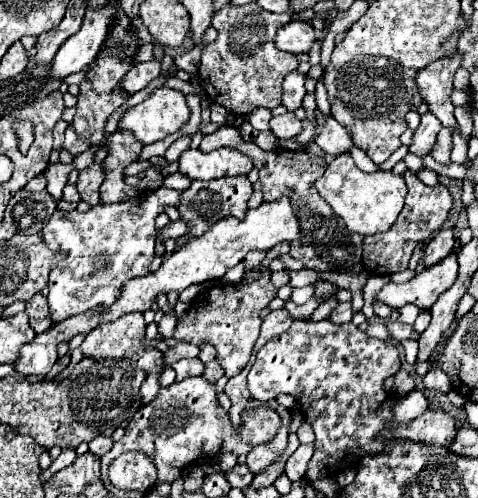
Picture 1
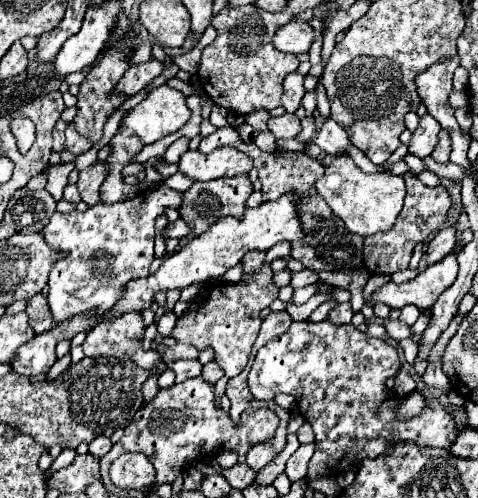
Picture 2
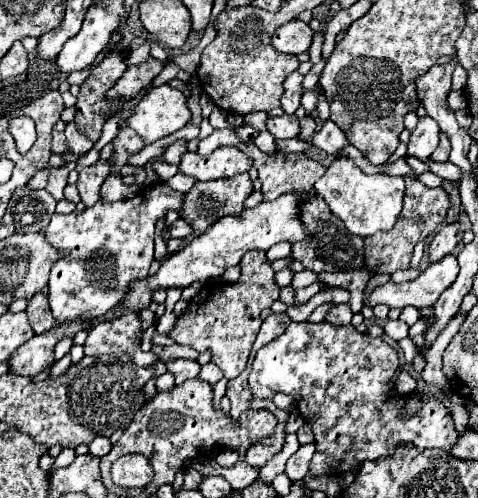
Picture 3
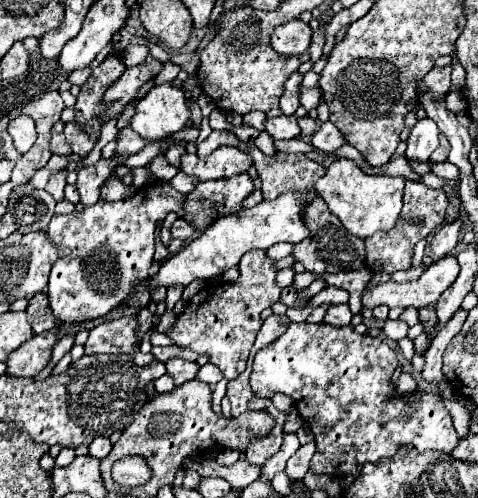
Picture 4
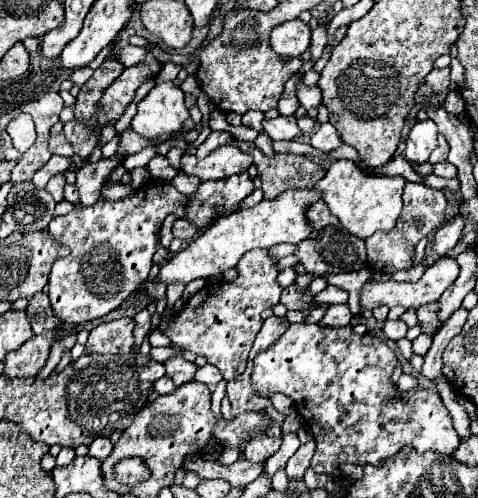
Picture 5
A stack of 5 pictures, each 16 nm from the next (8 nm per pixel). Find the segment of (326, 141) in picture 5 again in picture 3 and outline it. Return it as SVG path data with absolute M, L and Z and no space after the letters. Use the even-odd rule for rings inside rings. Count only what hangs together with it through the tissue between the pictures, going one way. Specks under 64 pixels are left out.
M326 120L322 124L322 128L312 136L312 144L332 156L342 146L346 146L348 140L344 140L344 132L340 132L340 128L336 128L336 124L332 124L332 120Z

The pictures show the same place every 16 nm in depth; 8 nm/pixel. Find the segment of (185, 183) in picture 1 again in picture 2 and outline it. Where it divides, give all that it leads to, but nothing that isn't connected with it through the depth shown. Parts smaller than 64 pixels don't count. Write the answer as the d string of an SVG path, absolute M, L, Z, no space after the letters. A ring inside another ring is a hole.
M176 172L172 178L164 180L166 186L170 186L172 190L178 190L178 192L186 192L188 186L192 186L192 180L188 176L184 176L182 172Z

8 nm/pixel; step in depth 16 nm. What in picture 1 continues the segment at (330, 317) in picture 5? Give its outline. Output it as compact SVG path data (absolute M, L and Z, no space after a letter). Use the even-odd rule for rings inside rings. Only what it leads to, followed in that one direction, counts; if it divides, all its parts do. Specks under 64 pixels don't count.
M350 302L338 304L338 306L330 312L328 320L330 320L330 322L334 322L334 324L344 324L344 322L350 322L350 320L352 320L352 306L350 306Z

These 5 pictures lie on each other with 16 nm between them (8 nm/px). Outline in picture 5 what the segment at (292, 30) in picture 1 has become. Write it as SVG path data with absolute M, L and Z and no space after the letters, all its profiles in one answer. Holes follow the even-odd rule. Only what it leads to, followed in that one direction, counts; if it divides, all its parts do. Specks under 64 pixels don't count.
M300 18L282 22L270 32L270 46L280 56L300 56L310 46L310 28Z

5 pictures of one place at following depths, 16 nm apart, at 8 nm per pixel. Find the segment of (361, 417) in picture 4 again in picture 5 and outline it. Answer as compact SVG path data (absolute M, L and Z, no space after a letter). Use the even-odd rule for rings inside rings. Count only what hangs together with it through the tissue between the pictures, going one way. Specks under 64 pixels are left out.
M290 324L290 328L272 348L256 356L252 384L262 396L282 392L292 398L298 414L316 440L316 452L310 464L314 472L330 474L336 478L352 478L356 482L362 480L366 464L380 466L386 458L398 454L406 446L414 448L420 454L432 450L452 456L456 446L460 444L460 438L452 426L452 416L442 404L436 390L412 388L408 392L400 392L392 384L390 376L397 365L395 353L378 336L358 336L350 326L320 328L318 324Z

